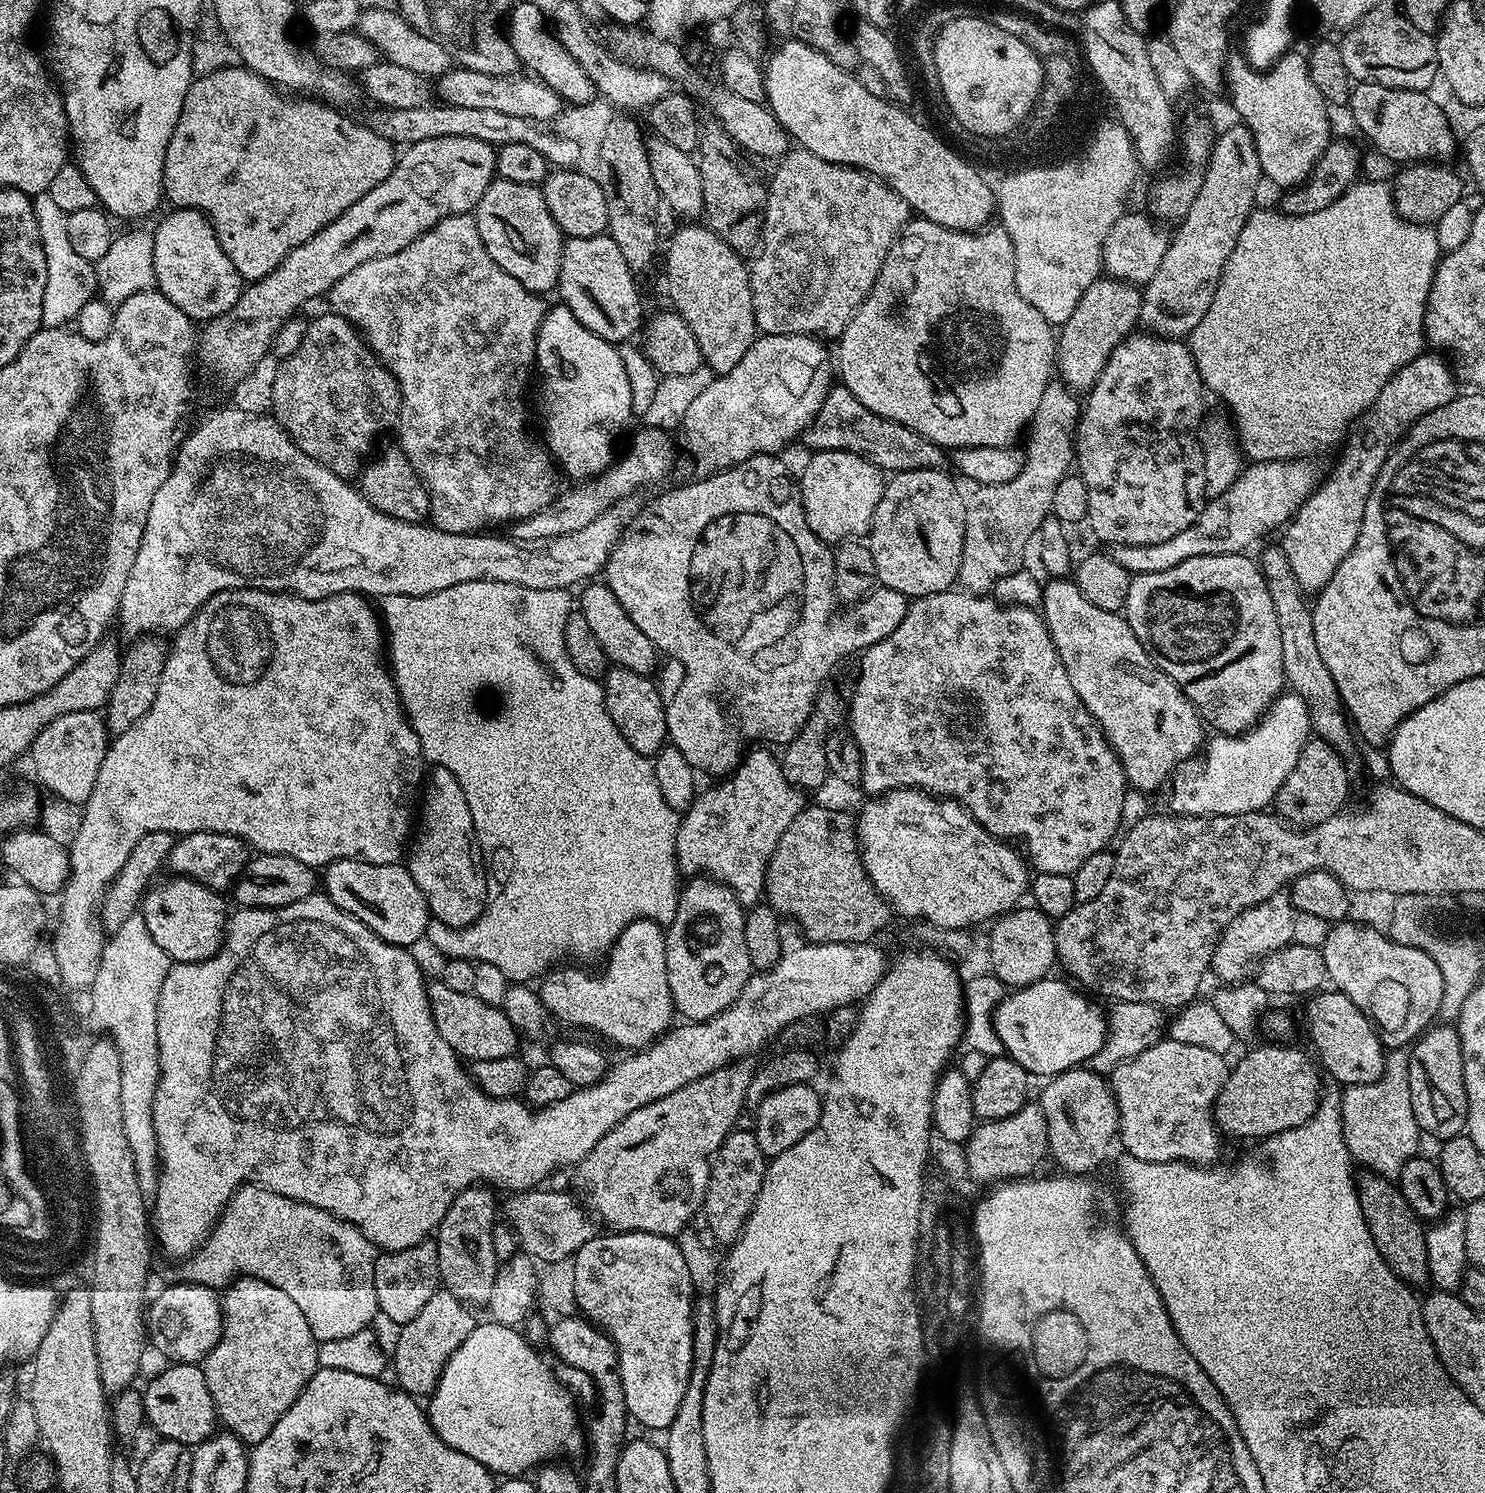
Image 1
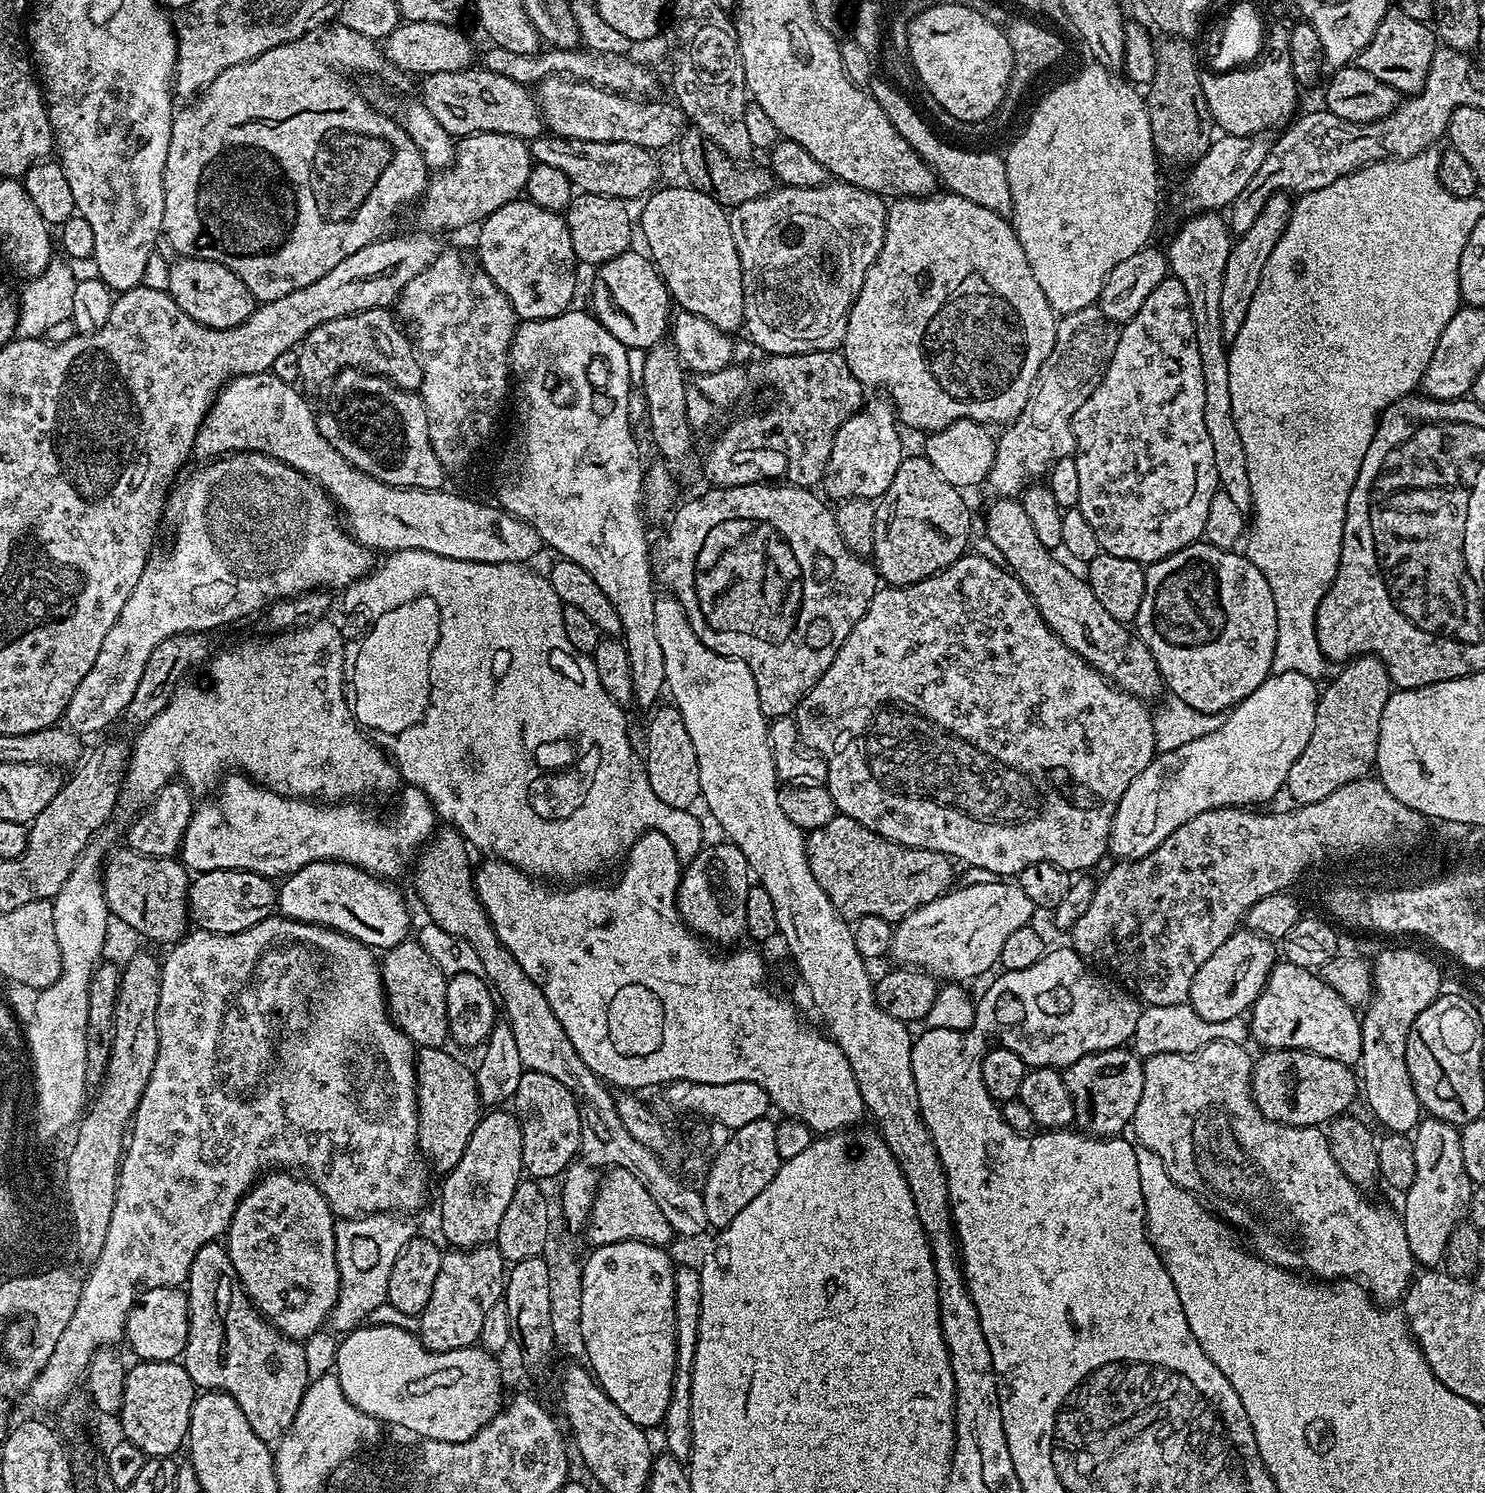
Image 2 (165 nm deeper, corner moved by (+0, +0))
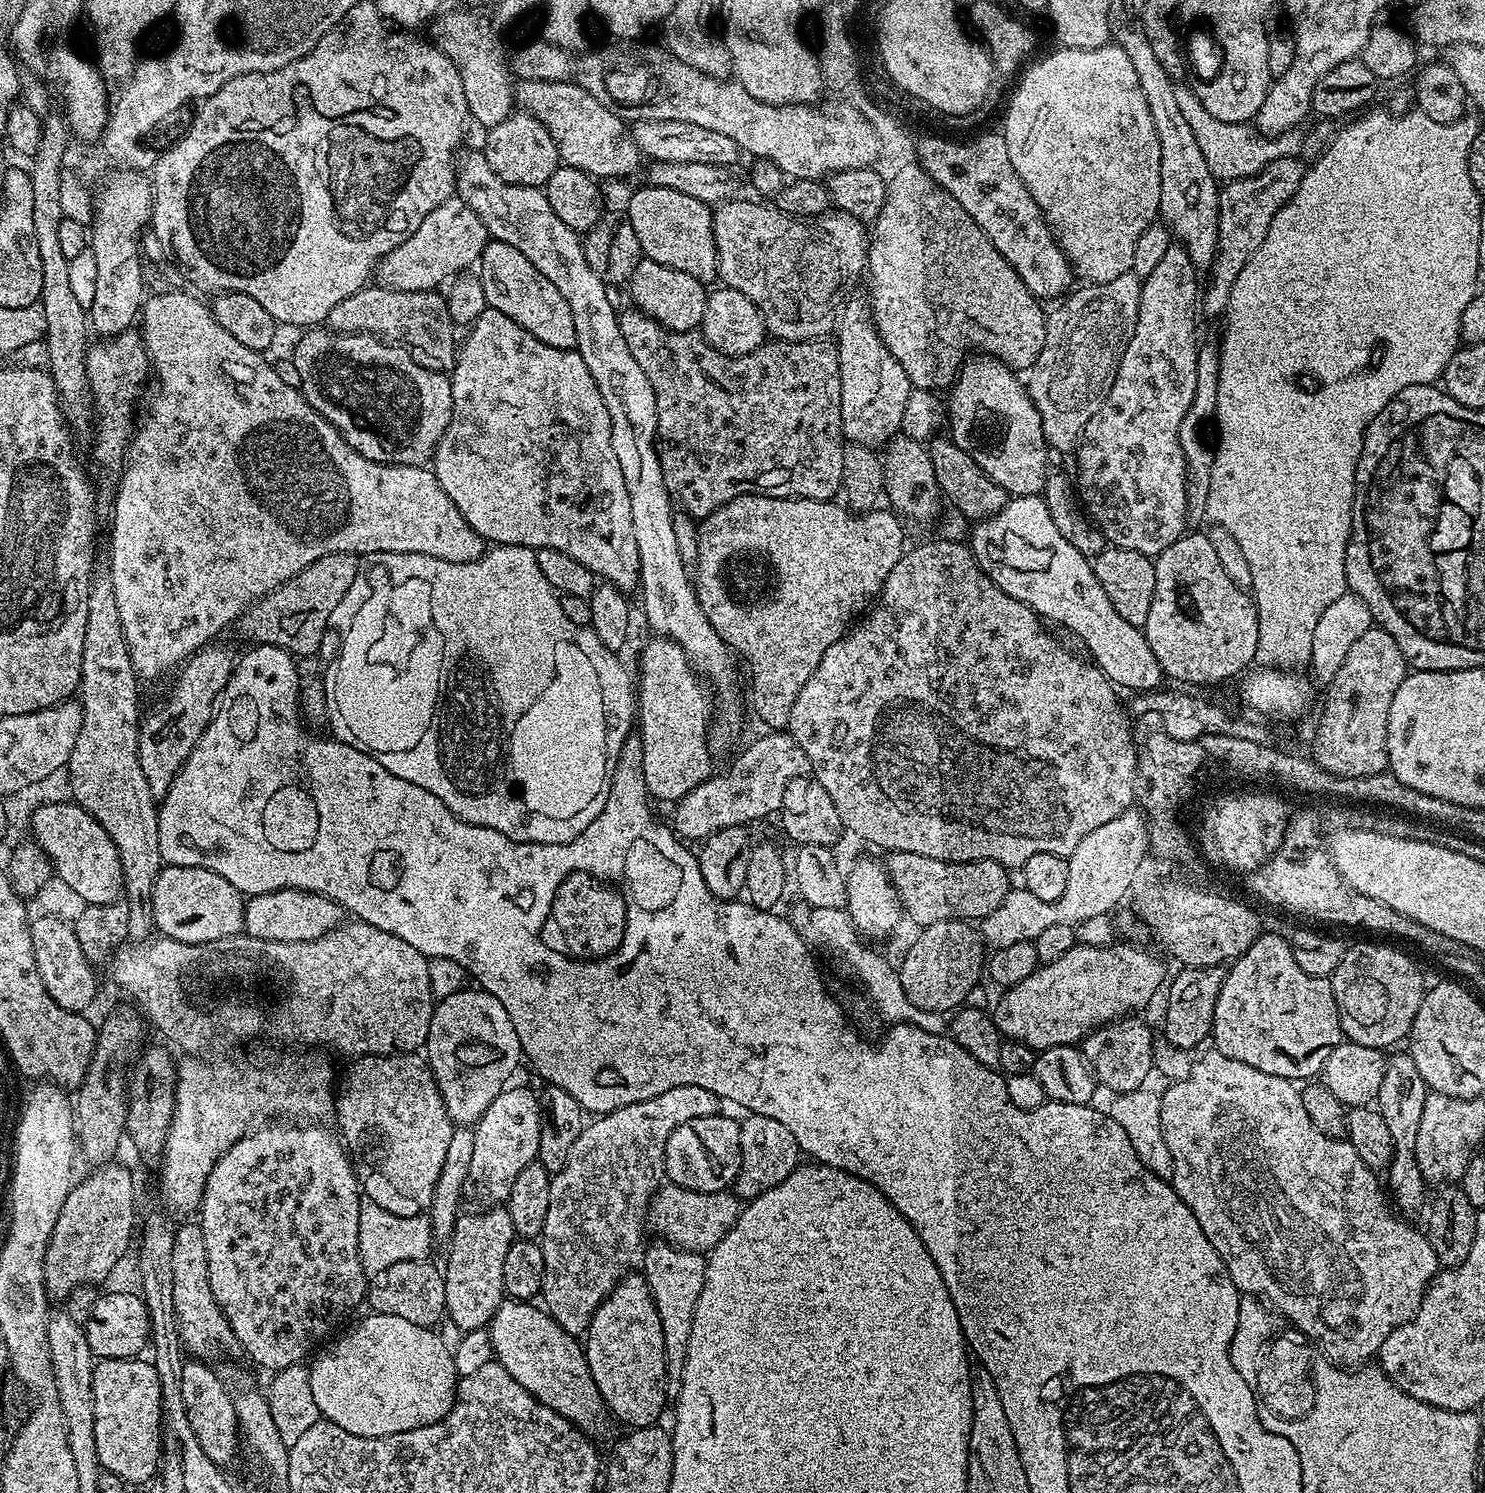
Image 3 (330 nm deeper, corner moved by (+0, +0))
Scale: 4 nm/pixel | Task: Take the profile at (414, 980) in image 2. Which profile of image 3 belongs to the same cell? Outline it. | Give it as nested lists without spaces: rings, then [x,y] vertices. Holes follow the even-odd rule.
[[[353,919],[352,924],[348,923],[341,922],[326,934],[322,934],[322,938],[314,938],[310,942],[270,942],[247,934],[222,938],[214,942],[202,942],[201,944],[187,944],[167,938],[152,938],[144,943],[128,942],[112,953],[110,961],[112,980],[130,999],[137,1000],[137,1002],[132,1002],[139,1005],[151,1027],[155,1031],[157,1028],[166,1039],[173,1040],[181,1048],[181,1053],[184,1054],[192,1054],[200,1050],[196,1048],[206,1047],[208,1039],[215,1032],[220,1031],[224,1031],[228,1036],[233,1036],[236,1040],[248,1040],[252,1035],[256,1035],[265,1036],[268,1040],[289,1040],[292,1044],[312,1044],[308,1046],[325,1044],[328,1048],[337,1048],[338,1051],[345,1052],[348,1058],[394,1056],[402,1052],[415,1053],[417,1050],[423,1049],[428,1043],[430,1018],[434,1007],[429,957],[414,950],[414,946],[410,946],[410,942],[402,942],[402,938],[398,938],[378,926],[370,926],[358,919]]]

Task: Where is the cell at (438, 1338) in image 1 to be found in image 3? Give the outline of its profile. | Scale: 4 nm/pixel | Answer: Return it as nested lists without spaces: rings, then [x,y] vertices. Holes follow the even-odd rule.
[[[488,1206],[485,1212],[460,1214],[450,1237],[452,1249],[448,1252],[448,1265],[443,1265],[446,1286],[447,1319],[460,1328],[461,1333],[487,1329],[492,1323],[498,1306],[504,1303],[506,1293],[502,1282],[502,1269],[506,1262],[506,1250],[518,1239],[507,1207]]]

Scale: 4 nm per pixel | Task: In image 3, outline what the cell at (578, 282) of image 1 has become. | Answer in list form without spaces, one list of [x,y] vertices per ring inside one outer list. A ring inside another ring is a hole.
[[[642,258],[634,270],[626,288],[632,291],[631,303],[652,320],[657,320],[663,328],[675,332],[694,332],[699,329],[702,314],[706,314],[709,289],[698,278],[682,274],[682,270],[670,270],[658,262]]]

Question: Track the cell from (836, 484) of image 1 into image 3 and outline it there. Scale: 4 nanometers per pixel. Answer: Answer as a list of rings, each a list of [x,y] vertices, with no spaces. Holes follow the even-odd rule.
[[[852,298],[845,303],[834,332],[842,386],[838,428],[845,441],[864,444],[876,450],[887,445],[900,432],[906,398],[912,393],[913,387],[906,370],[898,366],[894,354],[886,350],[882,338],[876,333],[869,305],[861,300]]]

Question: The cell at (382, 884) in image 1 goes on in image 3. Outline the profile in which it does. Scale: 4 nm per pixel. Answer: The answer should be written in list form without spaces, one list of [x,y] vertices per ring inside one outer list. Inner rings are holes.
[[[283,888],[245,899],[244,932],[270,942],[310,942],[314,938],[322,938],[322,934],[335,928],[345,916],[345,909],[322,894]]]

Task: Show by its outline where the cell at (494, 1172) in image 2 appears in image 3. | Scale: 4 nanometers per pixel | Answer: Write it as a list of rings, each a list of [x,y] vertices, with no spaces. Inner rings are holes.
[[[509,1086],[503,1092],[486,1106],[486,1114],[477,1120],[474,1127],[474,1154],[471,1155],[468,1179],[471,1187],[476,1187],[484,1196],[489,1196],[489,1201],[504,1202],[507,1201],[517,1181],[518,1174],[526,1166],[535,1161],[540,1155],[540,1131],[542,1130],[542,1112],[540,1110],[540,1097],[534,1091],[528,1088],[515,1088]]]

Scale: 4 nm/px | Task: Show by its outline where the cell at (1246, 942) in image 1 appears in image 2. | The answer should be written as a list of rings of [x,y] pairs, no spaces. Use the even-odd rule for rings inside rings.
[[[1237,930],[1210,958],[1206,958],[1206,963],[1202,965],[1202,970],[1194,974],[1194,982],[1190,982],[1190,994],[1187,1003],[1192,1005],[1199,1018],[1205,1019],[1206,1022],[1223,1022],[1228,1018],[1235,1016],[1243,1017],[1251,1009],[1252,1003],[1262,994],[1262,990],[1268,981],[1268,975],[1272,972],[1272,967],[1278,962],[1278,952],[1274,949],[1273,941],[1266,936],[1257,936],[1255,932],[1247,930]]]

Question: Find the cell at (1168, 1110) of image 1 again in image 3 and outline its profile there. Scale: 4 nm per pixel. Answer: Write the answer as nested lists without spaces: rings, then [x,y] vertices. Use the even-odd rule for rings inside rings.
[[[1209,1050],[1201,1060],[1199,1057],[1193,1063],[1186,1078],[1173,1080],[1167,1087],[1169,1088],[1160,1096],[1160,1105],[1162,1134],[1172,1155],[1172,1189],[1186,1206],[1190,1206],[1190,1214],[1198,1218],[1202,1234],[1210,1238],[1210,1246],[1214,1246],[1222,1262],[1226,1262],[1226,1270],[1230,1270],[1234,1286],[1239,1288],[1241,1293],[1267,1302],[1277,1313],[1280,1311],[1289,1320],[1288,1324],[1293,1329],[1303,1333],[1309,1341],[1316,1340],[1317,1346],[1324,1351],[1325,1361],[1345,1370],[1367,1365],[1371,1361],[1368,1359],[1371,1356],[1373,1359],[1379,1353],[1382,1342],[1390,1338],[1393,1330],[1414,1318],[1425,1290],[1438,1275],[1434,1246],[1430,1246],[1427,1235],[1421,1229],[1419,1232],[1416,1228],[1407,1228],[1399,1220],[1401,1217],[1394,1211],[1382,1187],[1381,1177],[1373,1172],[1370,1166],[1366,1166],[1362,1158],[1358,1158],[1358,1150],[1354,1150],[1354,1146],[1348,1143],[1347,1139],[1333,1138],[1316,1129],[1314,1122],[1310,1122],[1310,1114],[1306,1114],[1306,1106],[1302,1106],[1300,1088],[1293,1081],[1274,1074],[1262,1074],[1262,1070],[1246,1066],[1246,1062],[1238,1062],[1234,1058],[1226,1058],[1226,1054]]]

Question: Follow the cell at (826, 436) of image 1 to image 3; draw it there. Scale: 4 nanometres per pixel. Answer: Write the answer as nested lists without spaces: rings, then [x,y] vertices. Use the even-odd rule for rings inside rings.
[[[628,306],[625,312],[623,309],[619,313],[619,317],[622,338],[626,338],[626,346],[630,346],[630,354],[634,354],[634,362],[638,362],[638,366],[642,366],[643,372],[646,373],[646,379],[650,381],[650,386],[654,386],[656,413],[658,414],[656,452],[660,455],[660,465],[668,492],[683,511],[693,518],[703,518],[709,516],[715,508],[720,508],[726,502],[749,494],[782,496],[798,500],[829,499],[828,476],[835,477],[838,472],[836,436],[838,440],[840,403],[842,402],[838,354],[835,343],[831,339],[777,340],[772,338],[745,356],[727,356],[714,350],[714,346],[707,344],[699,331],[675,332],[669,328],[663,328],[657,320],[650,319],[635,306]]]

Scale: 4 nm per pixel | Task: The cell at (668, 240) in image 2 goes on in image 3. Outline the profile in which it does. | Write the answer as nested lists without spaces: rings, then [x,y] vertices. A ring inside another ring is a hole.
[[[643,186],[628,200],[626,215],[630,226],[634,226],[634,234],[638,234],[641,253],[647,259],[658,262],[662,266],[670,266],[670,270],[682,270],[682,274],[690,274],[690,278],[698,278],[705,286],[717,279],[718,254],[712,229],[713,209],[709,205],[698,202],[698,198],[689,198],[679,190],[666,190]]]

